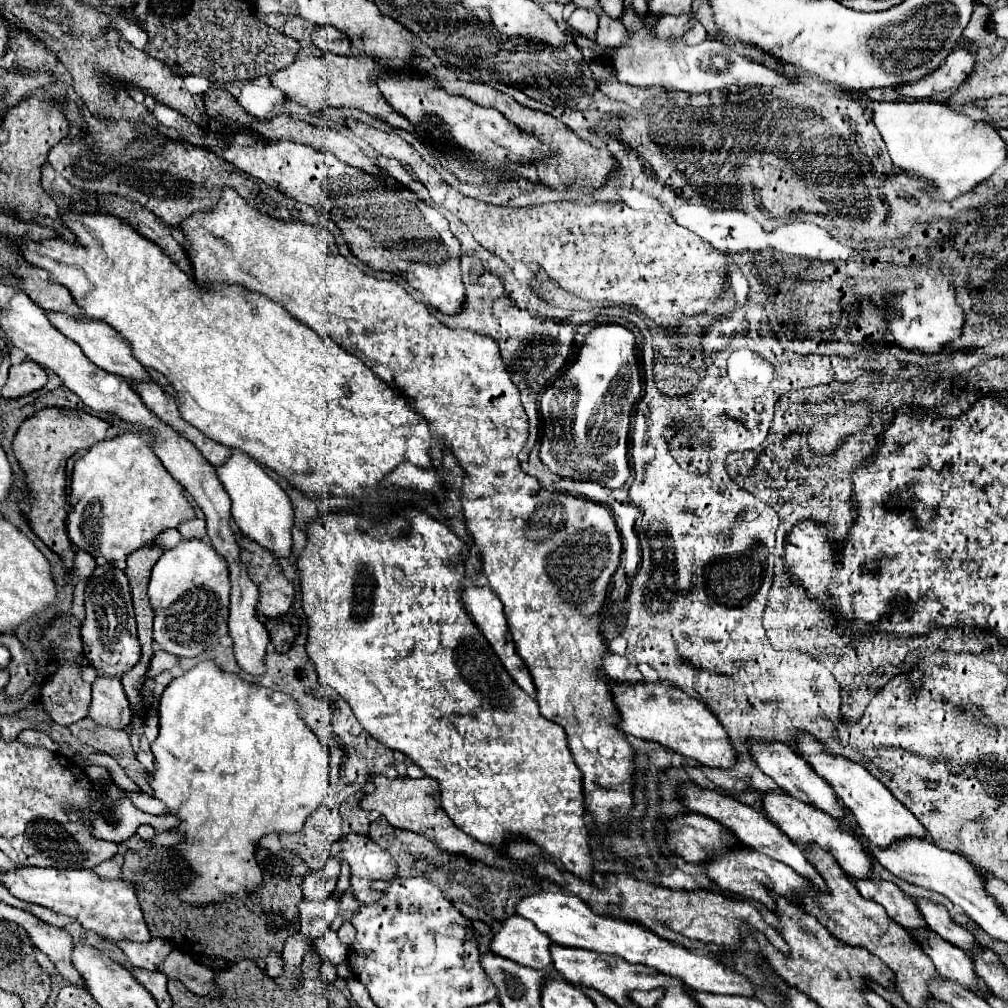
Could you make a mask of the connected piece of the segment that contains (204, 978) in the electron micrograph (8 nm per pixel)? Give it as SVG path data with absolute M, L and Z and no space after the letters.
M173 950L157 968L159 972L163 972L169 980L179 980L183 982L191 992L207 996L209 992L215 992L213 988L213 976L215 970L199 966L199 962L195 962L191 956Z

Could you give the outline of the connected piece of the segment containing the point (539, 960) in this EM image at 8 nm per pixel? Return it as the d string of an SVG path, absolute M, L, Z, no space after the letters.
M509 916L499 930L493 930L491 952L521 966L543 970L551 964L549 944L549 936L541 934L531 920Z

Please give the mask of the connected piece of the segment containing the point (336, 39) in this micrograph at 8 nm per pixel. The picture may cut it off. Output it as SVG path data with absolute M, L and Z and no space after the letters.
M331 26L319 28L313 36L313 42L323 50L323 52L333 52L333 54L351 54L351 42L347 36L343 36L339 30Z

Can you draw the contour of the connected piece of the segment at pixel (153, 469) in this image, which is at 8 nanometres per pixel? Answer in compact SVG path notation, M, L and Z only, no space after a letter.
M123 432L115 438L105 438L97 442L75 462L71 476L71 512L67 516L67 532L71 542L77 548L91 552L93 558L105 558L109 562L125 560L131 552L151 544L159 532L167 528L177 528L179 524L195 518L195 508L185 498L185 488L179 482L175 482L175 478L153 454L153 440L155 436L151 432Z

